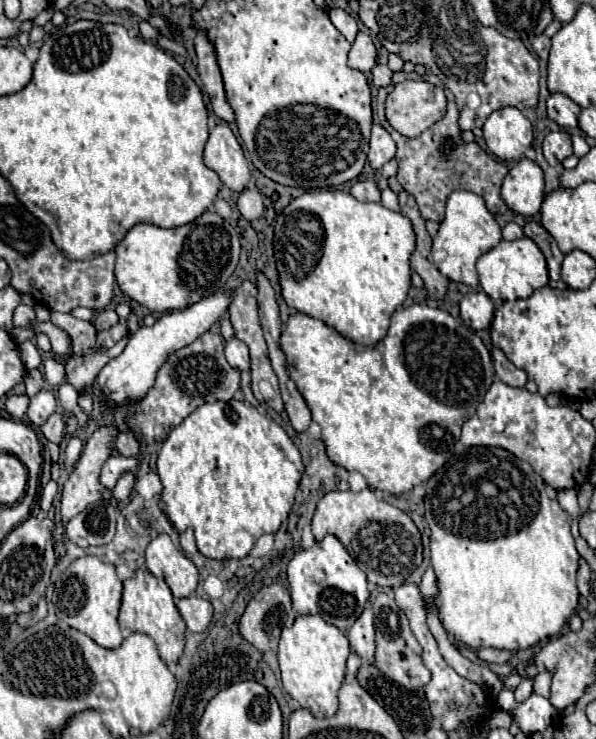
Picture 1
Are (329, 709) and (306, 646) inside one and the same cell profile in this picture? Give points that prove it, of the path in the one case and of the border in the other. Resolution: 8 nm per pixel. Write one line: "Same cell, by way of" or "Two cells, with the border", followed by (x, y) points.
Same cell, by way of (329, 698), (308, 680)

